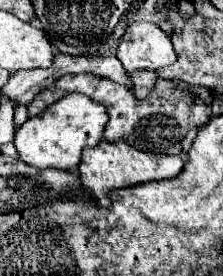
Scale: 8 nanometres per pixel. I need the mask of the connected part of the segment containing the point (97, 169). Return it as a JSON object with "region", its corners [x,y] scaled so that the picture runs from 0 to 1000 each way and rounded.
{"region":[[[453,511],[417,540],[381,540],[372,583],[354,598],[354,641],[372,678],[390,685],[399,707],[462,750],[498,750],[498,692],[552,685],[552,678],[596,678],[623,663],[668,663],[668,656],[722,656],[722,649],[776,649],[821,620],[821,576],[776,569],[776,562],[677,562],[641,547],[605,547],[570,518],[480,518]]]}

